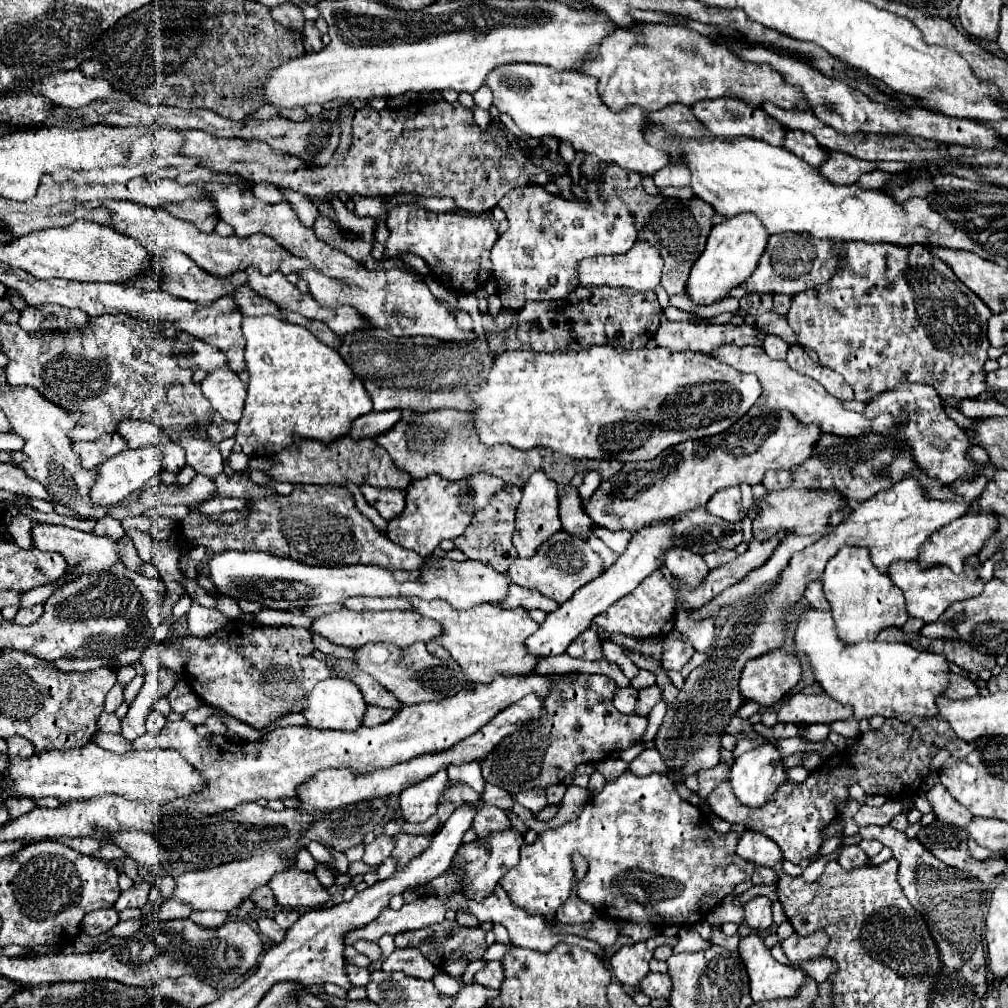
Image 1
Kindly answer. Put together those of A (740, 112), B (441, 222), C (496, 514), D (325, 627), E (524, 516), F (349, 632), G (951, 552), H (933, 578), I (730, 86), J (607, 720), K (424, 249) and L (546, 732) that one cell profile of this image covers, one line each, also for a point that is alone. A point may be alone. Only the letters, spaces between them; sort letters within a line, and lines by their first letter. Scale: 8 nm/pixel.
A
B K
C
D F
E
G
H
I
J L

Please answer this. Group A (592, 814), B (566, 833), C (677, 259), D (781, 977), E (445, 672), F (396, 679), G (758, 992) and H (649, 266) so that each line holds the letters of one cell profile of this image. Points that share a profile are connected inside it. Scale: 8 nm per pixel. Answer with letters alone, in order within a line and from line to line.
A B
C
D G
E F
H

